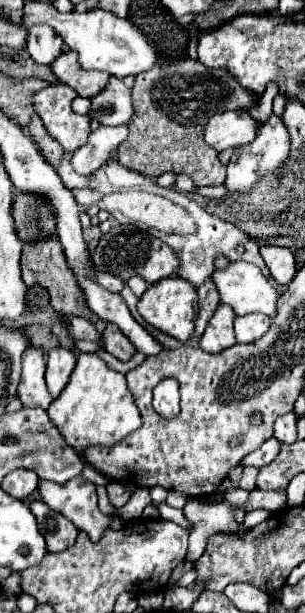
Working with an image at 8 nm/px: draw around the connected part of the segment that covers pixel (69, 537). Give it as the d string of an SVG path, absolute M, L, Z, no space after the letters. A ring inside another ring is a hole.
M41 500L31 502L29 508L31 508L31 512L37 518L39 532L43 534L49 552L63 552L63 550L67 550L75 542L79 530L63 514L57 514L55 510L51 510Z

